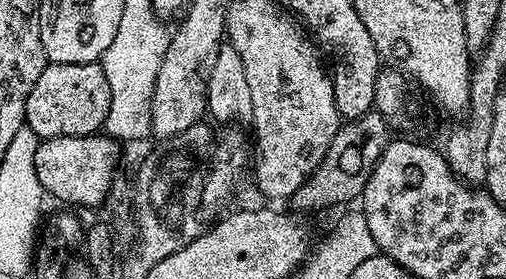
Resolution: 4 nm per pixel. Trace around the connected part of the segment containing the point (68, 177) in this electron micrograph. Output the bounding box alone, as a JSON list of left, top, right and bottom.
[34,132,121,206]

